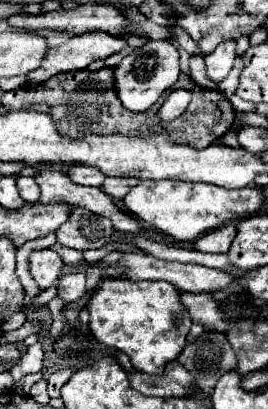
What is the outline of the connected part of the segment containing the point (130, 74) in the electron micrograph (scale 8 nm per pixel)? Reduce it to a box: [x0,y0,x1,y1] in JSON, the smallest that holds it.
[114,41,178,113]

